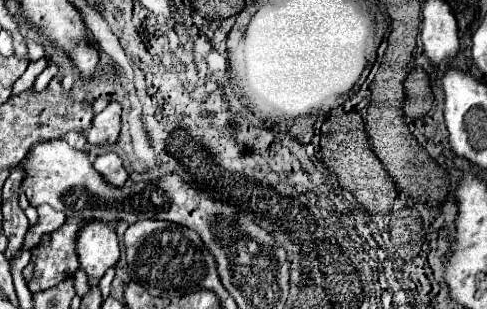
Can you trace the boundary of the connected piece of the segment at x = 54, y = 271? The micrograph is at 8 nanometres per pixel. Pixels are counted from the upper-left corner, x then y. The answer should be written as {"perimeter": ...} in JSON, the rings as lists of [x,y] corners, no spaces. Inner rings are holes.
{"perimeter":[[[65,223],[61,229],[51,233],[49,245],[43,243],[31,251],[31,260],[35,263],[33,277],[27,283],[31,293],[51,289],[75,273],[79,267],[75,249],[77,229],[81,229],[81,225]]]}

